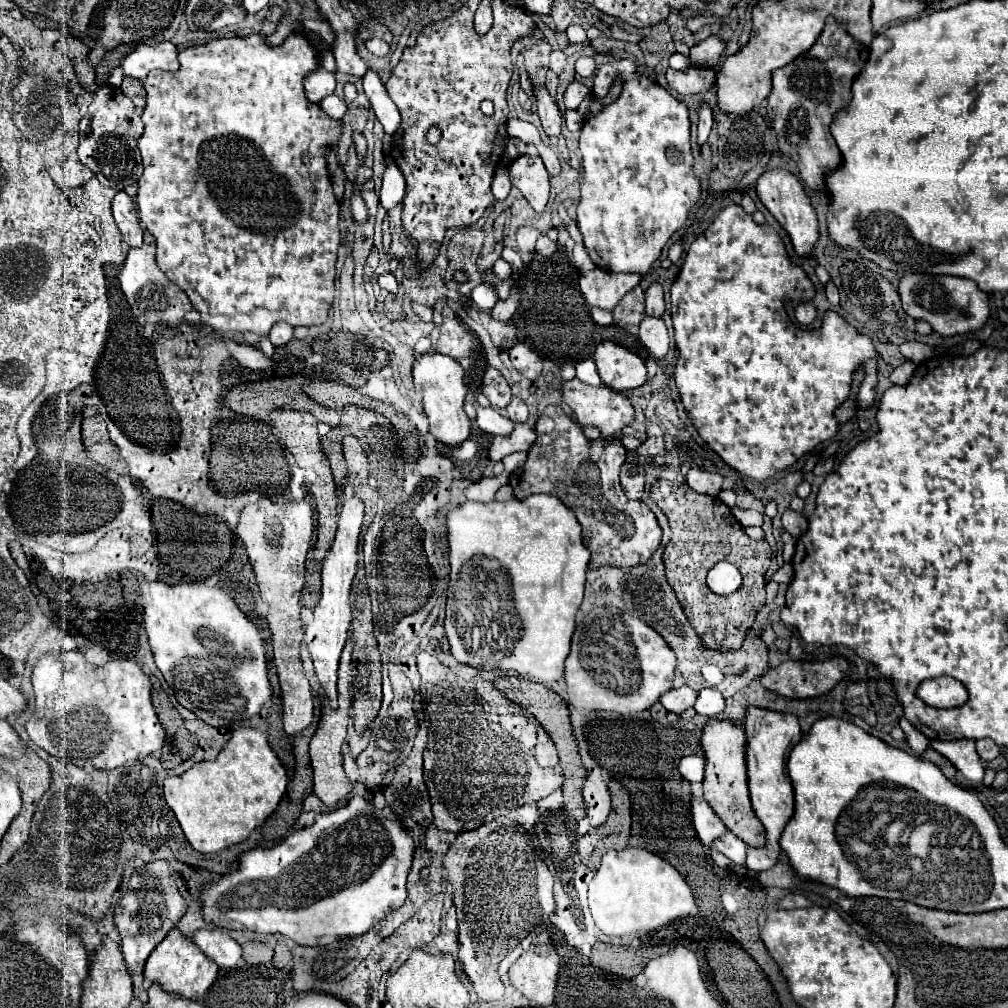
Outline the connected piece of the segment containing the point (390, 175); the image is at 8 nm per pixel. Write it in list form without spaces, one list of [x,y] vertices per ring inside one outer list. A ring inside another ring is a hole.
[[[387,158],[387,168],[383,172],[383,186],[379,192],[379,202],[385,210],[391,210],[403,202],[405,196],[405,180],[401,170],[395,166],[391,158]]]

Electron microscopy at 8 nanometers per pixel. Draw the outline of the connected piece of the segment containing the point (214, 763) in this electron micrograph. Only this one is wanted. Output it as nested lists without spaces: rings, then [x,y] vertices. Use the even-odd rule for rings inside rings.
[[[237,728],[227,742],[227,746],[219,752],[215,760],[205,760],[191,766],[187,772],[179,776],[167,776],[163,780],[163,796],[169,808],[175,812],[187,842],[201,854],[213,854],[233,844],[241,844],[247,836],[263,824],[269,814],[277,808],[283,792],[287,788],[287,774],[281,766],[279,758],[273,754],[267,734],[259,728]]]

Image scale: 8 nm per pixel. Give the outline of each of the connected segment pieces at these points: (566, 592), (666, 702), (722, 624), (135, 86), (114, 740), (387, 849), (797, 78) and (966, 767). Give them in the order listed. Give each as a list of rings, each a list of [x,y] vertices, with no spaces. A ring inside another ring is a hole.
[[[549,494],[489,504],[465,502],[449,512],[447,530],[451,582],[447,590],[445,634],[453,656],[469,666],[501,670],[533,682],[561,680],[589,564],[589,550],[581,542],[581,526],[573,512]]]
[[[689,686],[673,688],[661,696],[661,704],[665,706],[665,710],[675,712],[675,714],[681,714],[687,708],[695,706],[695,700],[697,700],[697,690],[693,690]]]
[[[659,478],[651,486],[651,498],[661,510],[665,510],[671,524],[673,534],[663,552],[663,562],[667,582],[673,586],[685,614],[703,636],[707,648],[719,648],[723,652],[739,650],[757,612],[765,604],[765,572],[771,558],[769,544],[751,540],[719,498],[697,494],[687,484]],[[721,560],[735,564],[743,577],[743,588],[727,596],[713,594],[705,582],[707,572]]]
[[[123,78],[121,92],[123,92],[127,98],[131,98],[137,108],[143,109],[146,106],[145,88],[139,80],[133,80],[133,78]]]
[[[71,650],[71,652],[61,652],[61,654],[43,654],[35,668],[33,668],[33,676],[31,676],[31,682],[33,682],[33,692],[35,692],[35,714],[33,714],[33,720],[29,720],[25,724],[27,728],[27,734],[29,738],[33,740],[33,744],[37,744],[39,748],[43,748],[45,752],[49,752],[51,756],[59,756],[63,760],[73,760],[77,766],[85,768],[85,766],[91,766],[91,768],[97,768],[97,770],[113,770],[115,766],[119,764],[125,764],[129,760],[139,760],[139,758],[145,758],[149,754],[153,754],[155,750],[159,750],[163,746],[163,726],[155,714],[155,708],[151,704],[151,680],[147,674],[143,674],[141,666],[137,664],[135,658],[111,658],[105,666],[91,666],[87,664],[85,656],[81,650]]]
[[[361,796],[351,798],[345,806],[341,806],[339,810],[333,812],[321,812],[317,814],[313,826],[309,828],[301,828],[295,834],[291,834],[289,838],[285,838],[281,844],[273,846],[273,848],[253,848],[249,852],[243,852],[239,858],[239,870],[237,872],[229,872],[225,874],[217,884],[205,884],[205,896],[203,896],[203,916],[207,922],[223,926],[223,928],[233,928],[233,930],[253,930],[253,932],[263,932],[263,934],[283,934],[289,936],[293,942],[301,944],[301,946],[327,946],[339,938],[347,938],[347,936],[361,936],[365,934],[375,922],[379,922],[381,918],[387,916],[389,910],[403,906],[405,898],[407,898],[407,890],[405,890],[405,878],[407,872],[411,868],[411,858],[413,858],[413,838],[409,836],[409,832],[403,830],[401,822],[397,820],[397,816],[389,810],[383,808],[381,814],[379,810],[373,808],[371,802],[363,800]]]
[[[827,18],[827,24],[811,50],[801,54],[785,68],[773,72],[773,90],[767,98],[767,114],[777,134],[781,154],[797,164],[803,182],[811,190],[829,194],[825,186],[827,172],[841,168],[843,158],[837,150],[837,144],[831,140],[829,126],[837,112],[849,106],[851,84],[867,64],[867,58],[869,48],[853,40],[833,18]]]
[[[933,740],[931,748],[943,754],[967,780],[981,782],[983,780],[983,764],[975,752],[973,740]]]

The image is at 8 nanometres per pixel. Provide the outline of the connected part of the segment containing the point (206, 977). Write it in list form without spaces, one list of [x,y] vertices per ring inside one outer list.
[[[171,928],[169,936],[165,936],[165,940],[151,952],[143,974],[145,974],[145,980],[159,982],[163,986],[163,990],[175,992],[175,994],[181,994],[185,998],[193,998],[195,1000],[195,998],[203,996],[209,990],[209,986],[215,982],[217,964],[213,964],[213,960],[209,960],[193,944],[193,940],[185,938],[185,934],[181,930]]]

